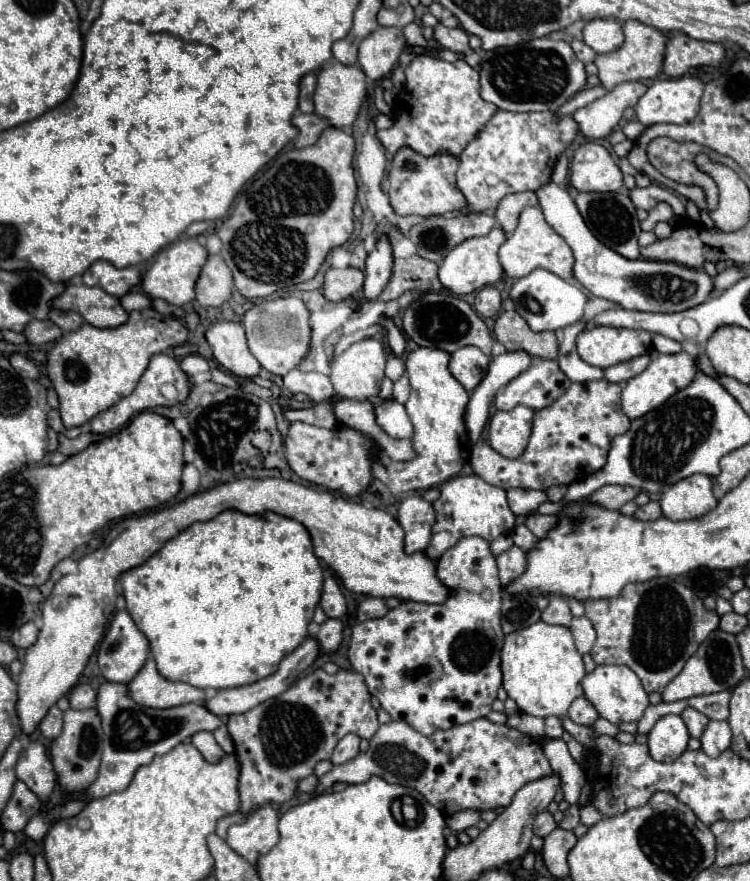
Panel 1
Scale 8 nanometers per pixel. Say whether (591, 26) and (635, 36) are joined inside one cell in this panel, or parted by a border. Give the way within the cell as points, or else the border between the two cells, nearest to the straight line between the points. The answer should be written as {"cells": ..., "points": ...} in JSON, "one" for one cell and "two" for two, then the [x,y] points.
{"cells":"two","points":[[597,54],[610,53],[610,51],[615,51],[624,44],[625,35],[623,32],[623,22]]}

